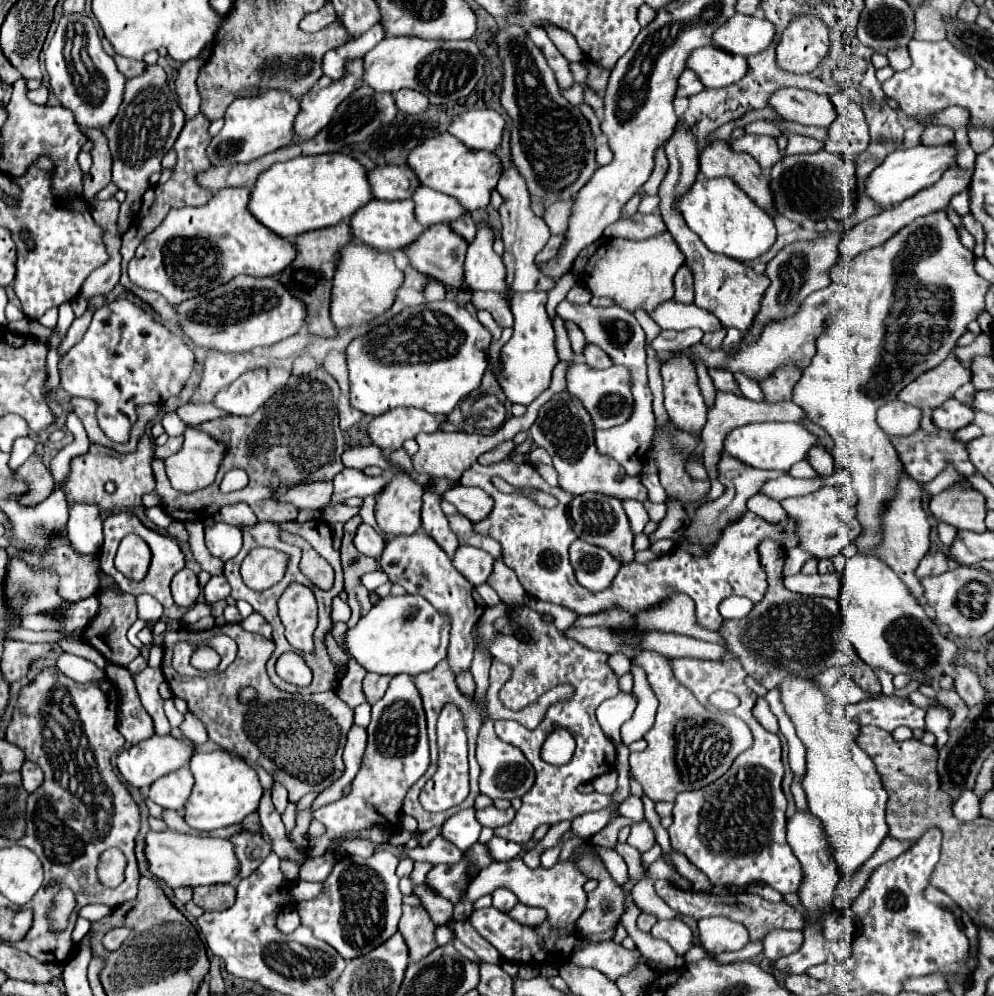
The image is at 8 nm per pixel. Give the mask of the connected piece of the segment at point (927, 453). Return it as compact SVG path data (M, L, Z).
M918 429L918 431L914 431L912 435L902 437L902 439L892 437L892 445L894 445L894 449L898 451L898 457L902 459L902 465L904 465L904 469L906 469L906 473L908 473L912 479L916 479L920 485L932 481L934 477L938 477L938 475L944 471L944 467L946 467L948 463L954 465L956 471L962 473L964 477L970 477L970 475L976 473L974 465L972 465L970 459L968 459L966 445L964 445L962 441L958 441L950 431L926 433L926 431Z

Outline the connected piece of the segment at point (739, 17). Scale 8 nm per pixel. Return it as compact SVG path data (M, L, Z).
M736 13L714 31L712 45L732 55L750 57L766 49L772 37L774 25L770 21Z

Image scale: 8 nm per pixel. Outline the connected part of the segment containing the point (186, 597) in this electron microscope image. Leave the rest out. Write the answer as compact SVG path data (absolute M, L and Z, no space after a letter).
M182 569L172 579L172 597L178 607L192 607L200 595L198 577L190 569Z

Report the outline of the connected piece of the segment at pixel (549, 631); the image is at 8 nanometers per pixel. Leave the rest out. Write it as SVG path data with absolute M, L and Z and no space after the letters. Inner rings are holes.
M528 607L518 609L516 619L522 627L526 627L530 631L530 641L522 643L514 635L504 635L502 633L490 645L490 653L496 659L502 659L512 667L512 677L500 689L502 705L506 709L520 711L526 705L536 703L540 695L544 695L546 691L550 691L558 683L568 683L574 689L574 695L570 699L558 701L558 703L548 707L542 723L534 731L524 729L522 725L513 720L499 720L494 723L494 729L498 737L502 741L518 747L528 757L532 767L536 769L534 787L522 797L522 807L516 811L516 817L508 825L502 825L502 827L494 829L496 837L504 837L504 839L510 839L514 843L524 845L524 843L532 841L534 831L544 823L546 825L556 825L564 819L574 819L574 817L578 817L586 811L602 811L602 809L614 807L614 799L610 795L600 795L600 793L582 795L582 793L576 791L576 787L580 783L588 783L588 781L592 781L592 779L596 779L596 777L600 777L600 775L614 769L616 749L614 749L612 741L602 733L602 729L596 721L596 709L604 699L608 699L610 695L616 695L620 691L620 687L618 687L618 675L610 669L606 653L602 655L602 671L598 671L600 651L592 651L592 649L580 645L576 639L566 637L554 625L542 623L540 613L536 613ZM556 725L564 727L572 733L572 737L576 739L576 751L574 751L574 757L570 759L570 763L558 767L556 773L552 773L552 765L544 763L544 759L540 757L540 749L542 749L548 733Z

